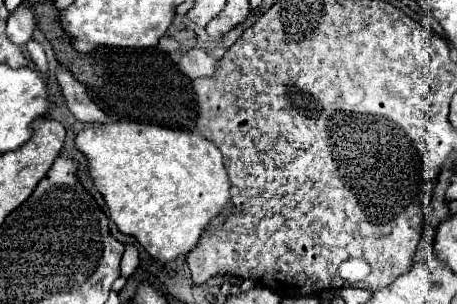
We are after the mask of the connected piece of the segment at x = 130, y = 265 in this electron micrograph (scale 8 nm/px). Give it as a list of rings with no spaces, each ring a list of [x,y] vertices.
[[[125,245],[125,253],[123,253],[123,259],[121,259],[121,273],[123,273],[123,277],[129,277],[135,271],[137,263],[139,263],[137,247],[135,245]]]

